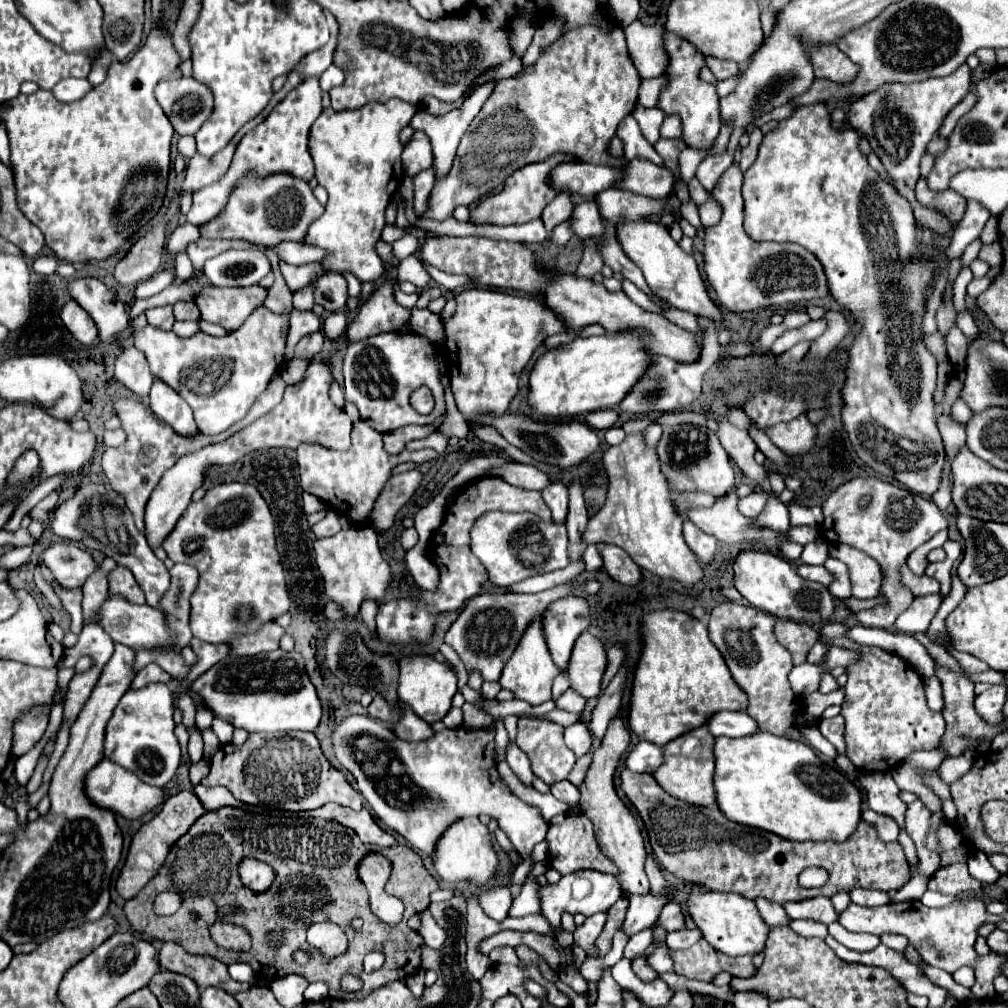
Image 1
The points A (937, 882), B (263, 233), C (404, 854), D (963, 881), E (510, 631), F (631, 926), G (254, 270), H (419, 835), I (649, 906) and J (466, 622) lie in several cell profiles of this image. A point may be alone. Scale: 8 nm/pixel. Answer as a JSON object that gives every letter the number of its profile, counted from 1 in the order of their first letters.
{"A":1,"B":2,"C":3,"D":1,"E":4,"F":5,"G":6,"H":7,"I":5,"J":4}

